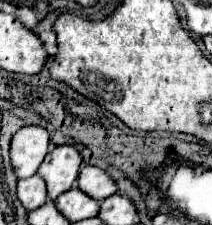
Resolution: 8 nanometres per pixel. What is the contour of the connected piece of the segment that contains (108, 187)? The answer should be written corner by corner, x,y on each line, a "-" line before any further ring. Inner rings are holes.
82,166
78,180
76,180
78,188
88,194
94,200
104,200
108,196
112,196
116,192
116,184
110,180
110,176
98,168
98,166

